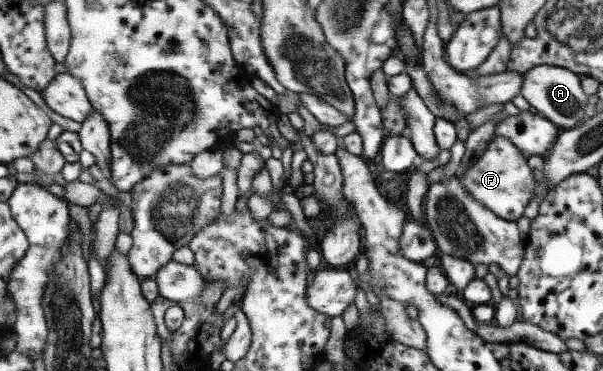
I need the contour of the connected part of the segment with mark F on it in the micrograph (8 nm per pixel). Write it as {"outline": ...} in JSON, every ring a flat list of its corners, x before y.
{"outline":[[493,137,480,159,459,177,472,198,478,200,482,207,488,208,506,221,518,221,524,215,530,200,534,198,534,169,528,165,522,150,508,137]]}

